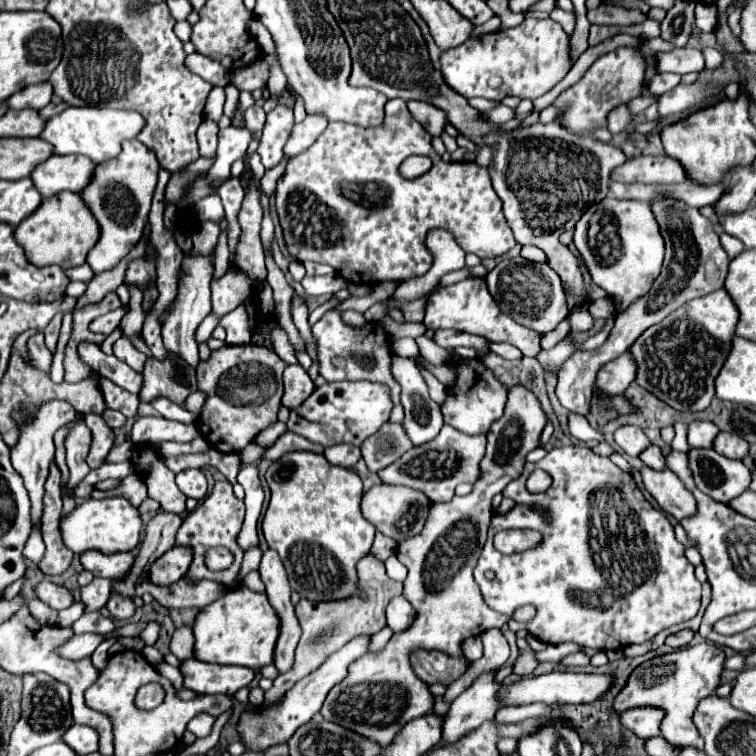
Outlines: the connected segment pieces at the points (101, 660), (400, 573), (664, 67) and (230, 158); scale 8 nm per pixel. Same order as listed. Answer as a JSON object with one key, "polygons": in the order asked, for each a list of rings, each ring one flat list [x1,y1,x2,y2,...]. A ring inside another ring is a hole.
{"polygons":[[[116,638,104,641,92,654,92,663,99,671,102,671,106,667,109,658,107,652,114,642,116,642]],[[392,554,386,562,384,562,386,573,392,580,402,582,407,577,407,568,398,560,396,554]],[[702,50,660,52,658,54,658,70,660,72,676,72,676,74,704,70,704,54,702,54]],[[229,126,220,128,218,132,218,160,210,168,208,178,226,178,230,174,230,166,234,160,244,158,244,152,247,151,253,134,248,128,236,128]]]}

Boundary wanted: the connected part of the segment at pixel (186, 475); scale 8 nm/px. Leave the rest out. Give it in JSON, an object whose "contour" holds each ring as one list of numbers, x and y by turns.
{"contour":[[196,468,176,474,176,484,186,496,196,498,196,500,202,500,206,496,206,492,208,492,206,476,202,474,202,470,196,470]]}

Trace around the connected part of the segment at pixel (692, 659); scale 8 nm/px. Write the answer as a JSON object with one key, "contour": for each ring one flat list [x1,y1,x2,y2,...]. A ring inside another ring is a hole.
{"contour":[[696,644,686,650,678,650,676,654,664,654,658,658,652,658,648,662,642,662,628,678,626,688,616,696,614,710,624,712,634,706,658,706,666,710,666,718,662,720,662,736,678,746,694,746,704,748,702,736,698,734,692,716,698,706,698,702,706,696,710,696,720,682,722,664,724,664,724,652,716,644]]}

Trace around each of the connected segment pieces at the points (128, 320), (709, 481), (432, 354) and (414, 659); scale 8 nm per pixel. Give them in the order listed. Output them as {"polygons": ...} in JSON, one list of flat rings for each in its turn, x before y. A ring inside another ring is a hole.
{"polygons":[[[128,286,128,290,130,290,130,294,132,294,132,298,130,298,130,310,128,310,128,314,120,320,118,328,122,330,124,336,130,336,130,342,132,342,136,348,142,348,142,346,144,346,144,354,150,356,152,352,150,352,150,348,146,346,146,342,144,342,144,338,142,338,142,334,140,334,140,332,142,332,144,318,146,318,144,308,142,308,142,294,140,294,136,288,130,288,130,286]],[[712,448,690,450,688,458,696,486,722,504,728,504,750,488,750,470,742,460,730,460]],[[422,335,415,339,419,347,419,353,428,362,434,365,442,365,447,361,449,352,438,346,433,340,428,339,425,335]],[[416,650,410,656,410,662,420,680,442,682,444,686,452,684,468,668,466,658,450,658,442,652,426,652,426,650]]]}

